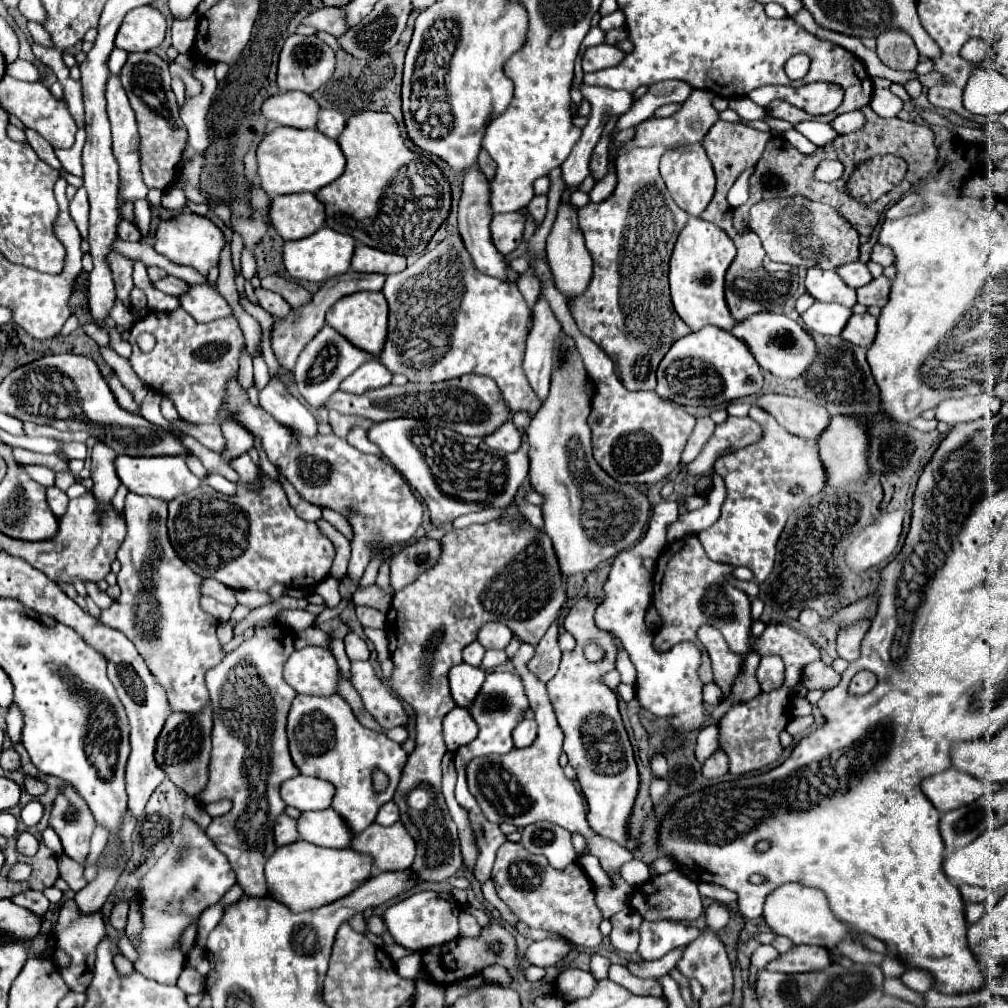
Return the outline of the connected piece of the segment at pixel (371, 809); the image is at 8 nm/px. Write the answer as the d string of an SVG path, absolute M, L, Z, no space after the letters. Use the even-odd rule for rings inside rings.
M339 693L327 697L297 695L289 711L287 735L291 757L299 771L335 785L337 791L331 807L347 821L355 835L375 821L375 815L383 803L393 799L401 771L407 763L407 753L399 743L387 739L385 733L363 727ZM375 767L385 771L389 777L389 787L383 793L375 793L371 785L371 773Z

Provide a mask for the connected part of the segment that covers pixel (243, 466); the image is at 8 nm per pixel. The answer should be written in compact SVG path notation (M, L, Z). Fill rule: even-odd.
M241 455L231 461L231 467L241 475L241 481L255 481L259 477L259 467L251 461L251 457Z

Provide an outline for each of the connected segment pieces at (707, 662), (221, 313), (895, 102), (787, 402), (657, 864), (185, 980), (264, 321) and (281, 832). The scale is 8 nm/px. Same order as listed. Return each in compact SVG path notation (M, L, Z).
M703 647L703 663L699 667L699 679L701 683L715 683L715 677L713 677L713 669L711 669L711 659Z
M189 285L189 291L179 295L179 305L199 323L231 315L229 303L211 285Z
M875 89L871 101L873 101L873 111L879 117L895 117L903 107L903 101L889 89Z
M761 395L757 399L757 405L769 411L789 433L805 439L819 439L831 419L825 407L799 397Z
M659 857L657 861L653 861L653 863L649 865L649 869L655 871L655 873L667 873L667 871L671 871L671 869L675 869L675 867L677 867L675 861L671 861L669 857Z
M187 967L187 969L181 973L177 985L179 985L187 995L191 995L191 993L201 993L201 991L205 989L205 977L201 977L197 969Z
M240 298L240 303L247 313L261 325L263 332L270 332L273 328L273 318L261 306L252 304L247 298Z
M279 815L277 823L275 823L275 843L281 847L281 845L295 843L297 839L299 839L297 821L291 819L289 815Z

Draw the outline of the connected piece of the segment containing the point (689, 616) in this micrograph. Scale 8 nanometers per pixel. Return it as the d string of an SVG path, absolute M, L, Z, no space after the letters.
M697 535L683 537L679 549L671 551L671 555L665 551L657 559L657 567L661 571L661 583L653 591L653 605L661 617L661 627L653 635L655 651L667 651L681 641L699 641L697 629L701 625L713 625L723 633L731 651L745 659L751 649L751 601L743 591L725 581L723 575L729 575L733 567L711 561Z

